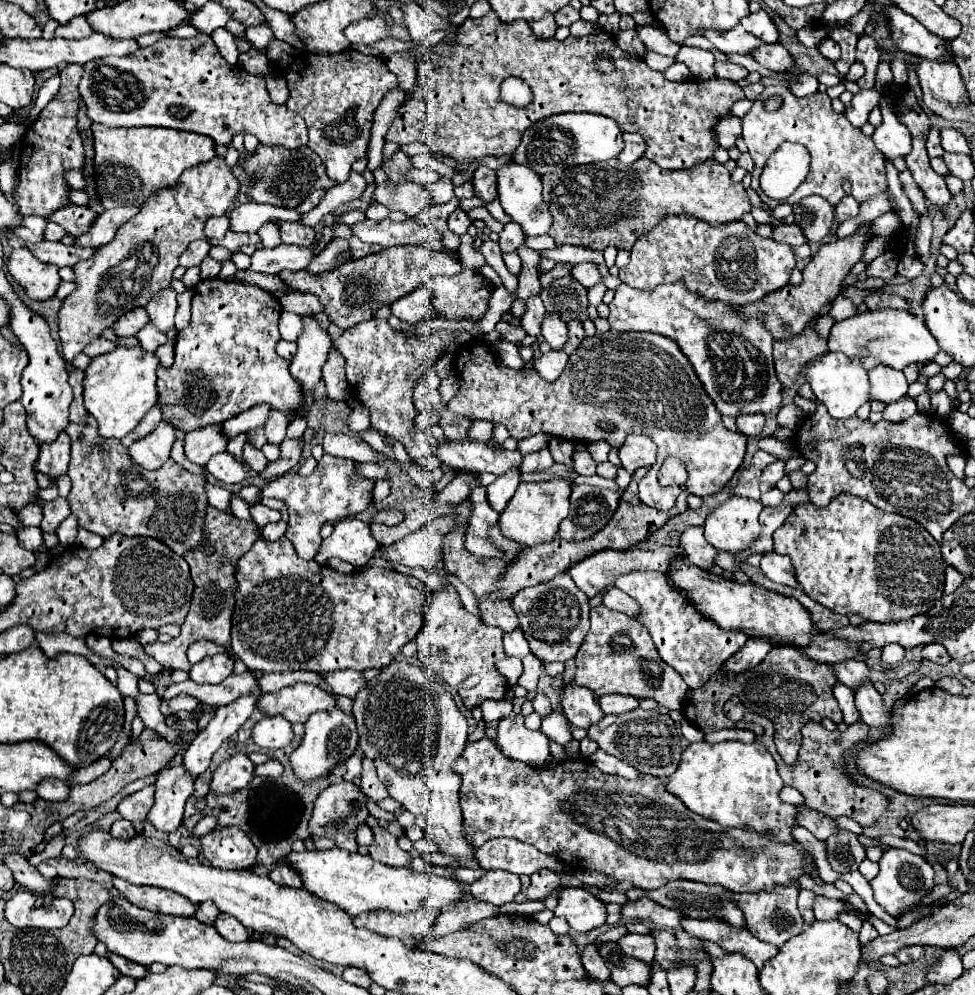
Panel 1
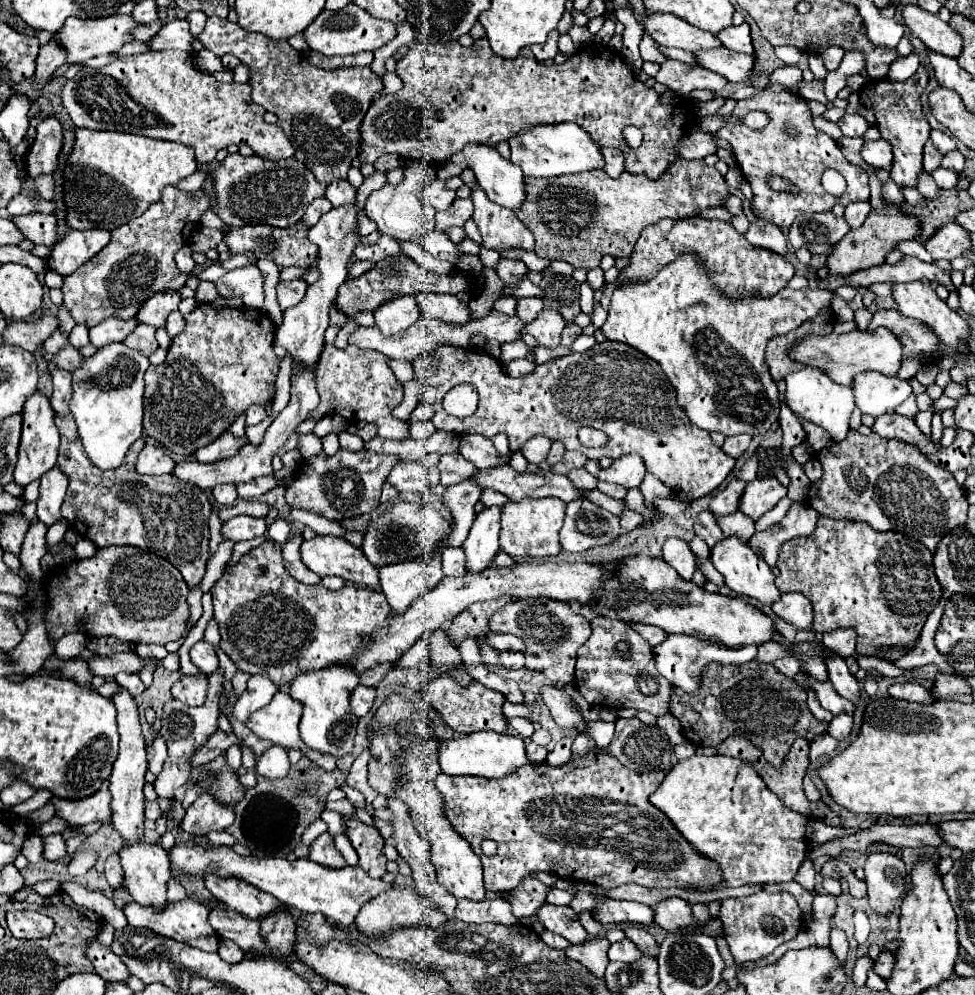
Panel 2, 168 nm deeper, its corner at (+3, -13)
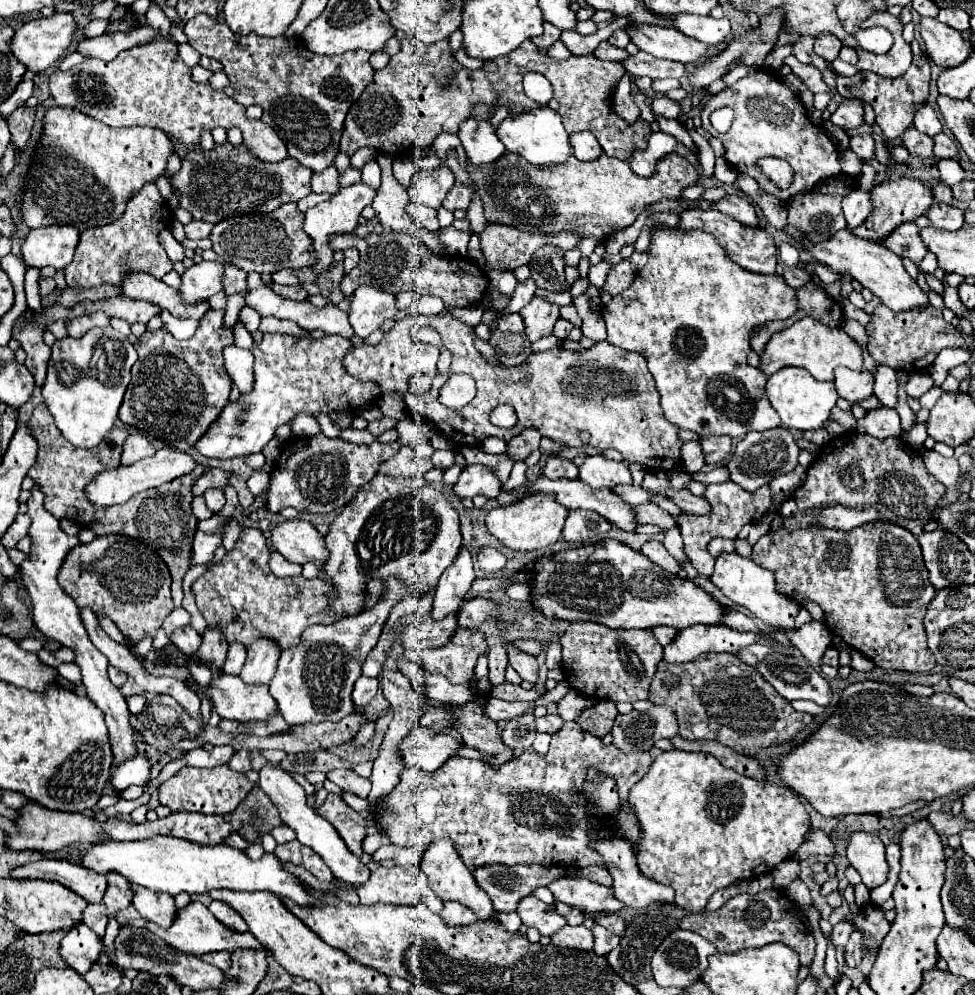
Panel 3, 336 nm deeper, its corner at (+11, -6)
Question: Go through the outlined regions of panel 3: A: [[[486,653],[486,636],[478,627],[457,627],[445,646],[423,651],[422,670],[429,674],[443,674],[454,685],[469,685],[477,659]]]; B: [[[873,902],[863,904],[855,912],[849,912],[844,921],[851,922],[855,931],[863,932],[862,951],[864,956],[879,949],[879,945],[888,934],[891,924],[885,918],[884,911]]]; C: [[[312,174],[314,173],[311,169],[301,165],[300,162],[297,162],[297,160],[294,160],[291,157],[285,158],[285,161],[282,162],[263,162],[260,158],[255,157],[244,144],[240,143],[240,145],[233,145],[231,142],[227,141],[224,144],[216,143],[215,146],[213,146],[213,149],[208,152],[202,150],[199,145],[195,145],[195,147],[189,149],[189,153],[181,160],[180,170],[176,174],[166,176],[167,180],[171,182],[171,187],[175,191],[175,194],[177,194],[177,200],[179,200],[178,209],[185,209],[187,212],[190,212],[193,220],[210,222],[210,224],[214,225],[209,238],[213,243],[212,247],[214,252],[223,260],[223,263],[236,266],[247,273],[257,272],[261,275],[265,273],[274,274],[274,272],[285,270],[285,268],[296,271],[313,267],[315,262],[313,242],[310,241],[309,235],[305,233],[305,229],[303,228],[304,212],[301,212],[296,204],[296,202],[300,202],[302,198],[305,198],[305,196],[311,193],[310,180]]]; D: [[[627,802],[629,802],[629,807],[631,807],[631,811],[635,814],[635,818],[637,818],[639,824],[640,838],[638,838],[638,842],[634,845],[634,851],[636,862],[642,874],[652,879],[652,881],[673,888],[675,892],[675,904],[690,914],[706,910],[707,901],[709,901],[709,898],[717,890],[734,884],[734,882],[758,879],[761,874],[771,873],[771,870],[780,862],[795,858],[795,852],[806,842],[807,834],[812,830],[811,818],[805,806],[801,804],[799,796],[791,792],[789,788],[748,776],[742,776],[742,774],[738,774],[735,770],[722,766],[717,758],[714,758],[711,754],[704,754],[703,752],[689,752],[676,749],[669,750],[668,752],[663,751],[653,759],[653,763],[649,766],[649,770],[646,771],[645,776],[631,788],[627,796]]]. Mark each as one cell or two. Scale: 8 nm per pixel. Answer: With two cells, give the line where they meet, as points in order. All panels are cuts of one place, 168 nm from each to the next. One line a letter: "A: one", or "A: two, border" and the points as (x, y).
A: one
B: one
C: two, border (295, 203), (287, 201), (268, 213), (249, 212), (240, 216), (221, 219), (214, 225)
D: one

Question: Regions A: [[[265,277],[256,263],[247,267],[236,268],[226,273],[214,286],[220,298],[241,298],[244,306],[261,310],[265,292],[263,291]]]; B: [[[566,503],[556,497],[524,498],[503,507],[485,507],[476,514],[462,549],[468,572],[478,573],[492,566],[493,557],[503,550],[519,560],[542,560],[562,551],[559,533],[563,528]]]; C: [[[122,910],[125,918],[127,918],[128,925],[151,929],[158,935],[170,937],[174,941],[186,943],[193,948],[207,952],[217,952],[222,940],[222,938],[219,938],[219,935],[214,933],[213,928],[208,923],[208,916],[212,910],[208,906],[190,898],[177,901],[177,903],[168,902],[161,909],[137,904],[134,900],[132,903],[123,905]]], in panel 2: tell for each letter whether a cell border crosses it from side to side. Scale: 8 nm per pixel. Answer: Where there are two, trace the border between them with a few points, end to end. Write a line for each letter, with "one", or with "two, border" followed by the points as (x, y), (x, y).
A: one
B: two, border (502, 507), (498, 536), (500, 549)
C: one

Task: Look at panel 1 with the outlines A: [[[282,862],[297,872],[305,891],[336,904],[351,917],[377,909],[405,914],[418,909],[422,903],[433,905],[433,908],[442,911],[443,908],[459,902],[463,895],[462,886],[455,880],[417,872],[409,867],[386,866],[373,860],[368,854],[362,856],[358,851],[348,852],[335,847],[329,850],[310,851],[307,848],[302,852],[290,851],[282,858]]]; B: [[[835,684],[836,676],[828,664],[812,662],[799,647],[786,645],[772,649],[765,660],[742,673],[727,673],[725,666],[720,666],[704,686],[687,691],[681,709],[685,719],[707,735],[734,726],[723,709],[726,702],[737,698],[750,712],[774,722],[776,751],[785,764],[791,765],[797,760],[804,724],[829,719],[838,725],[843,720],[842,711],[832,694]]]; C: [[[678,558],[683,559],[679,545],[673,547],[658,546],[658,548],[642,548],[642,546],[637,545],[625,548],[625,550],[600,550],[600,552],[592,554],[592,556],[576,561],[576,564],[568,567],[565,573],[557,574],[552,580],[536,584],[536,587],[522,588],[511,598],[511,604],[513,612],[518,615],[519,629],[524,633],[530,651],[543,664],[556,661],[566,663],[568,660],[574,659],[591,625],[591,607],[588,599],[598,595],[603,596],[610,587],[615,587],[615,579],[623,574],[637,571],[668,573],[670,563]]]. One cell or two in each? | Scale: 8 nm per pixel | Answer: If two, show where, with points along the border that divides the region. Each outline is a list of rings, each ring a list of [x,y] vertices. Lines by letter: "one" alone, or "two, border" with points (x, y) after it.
A: one
B: one
C: two, border (564, 574), (567, 574), (572, 582), (589, 598)

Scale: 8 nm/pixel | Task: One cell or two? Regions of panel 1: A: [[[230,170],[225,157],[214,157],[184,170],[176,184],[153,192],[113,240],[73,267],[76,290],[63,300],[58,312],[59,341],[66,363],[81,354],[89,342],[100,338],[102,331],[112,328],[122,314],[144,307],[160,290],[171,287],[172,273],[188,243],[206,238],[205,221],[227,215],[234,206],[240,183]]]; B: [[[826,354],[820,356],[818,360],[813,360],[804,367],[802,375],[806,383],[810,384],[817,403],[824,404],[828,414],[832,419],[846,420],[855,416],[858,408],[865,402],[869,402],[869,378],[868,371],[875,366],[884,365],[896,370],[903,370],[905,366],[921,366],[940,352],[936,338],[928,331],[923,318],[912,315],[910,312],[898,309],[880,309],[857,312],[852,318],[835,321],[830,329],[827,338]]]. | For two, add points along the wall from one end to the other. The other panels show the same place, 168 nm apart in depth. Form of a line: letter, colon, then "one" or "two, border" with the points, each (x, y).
A: one
B: two, border (828, 351), (840, 351), (849, 359), (855, 358), (867, 371)

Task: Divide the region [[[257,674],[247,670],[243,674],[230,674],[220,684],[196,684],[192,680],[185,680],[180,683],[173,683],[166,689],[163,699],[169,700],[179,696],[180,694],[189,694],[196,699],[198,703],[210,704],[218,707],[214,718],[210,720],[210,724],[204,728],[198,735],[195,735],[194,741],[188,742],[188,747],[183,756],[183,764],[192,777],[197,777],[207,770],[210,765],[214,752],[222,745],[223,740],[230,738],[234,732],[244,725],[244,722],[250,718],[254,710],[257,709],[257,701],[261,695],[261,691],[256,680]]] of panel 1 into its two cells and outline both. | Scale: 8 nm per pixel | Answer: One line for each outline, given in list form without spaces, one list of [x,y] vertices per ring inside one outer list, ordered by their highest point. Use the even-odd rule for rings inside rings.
[[[247,670],[243,674],[230,674],[220,684],[196,684],[192,680],[173,683],[166,689],[163,699],[169,700],[180,694],[189,694],[198,703],[210,704],[216,707],[230,704],[243,694],[253,693],[259,697],[261,691],[256,680],[257,674]]]
[[[247,693],[230,704],[218,707],[210,724],[195,735],[194,741],[188,742],[183,764],[192,777],[207,770],[214,752],[222,745],[223,740],[230,738],[250,718],[257,709],[258,700],[257,695]]]

